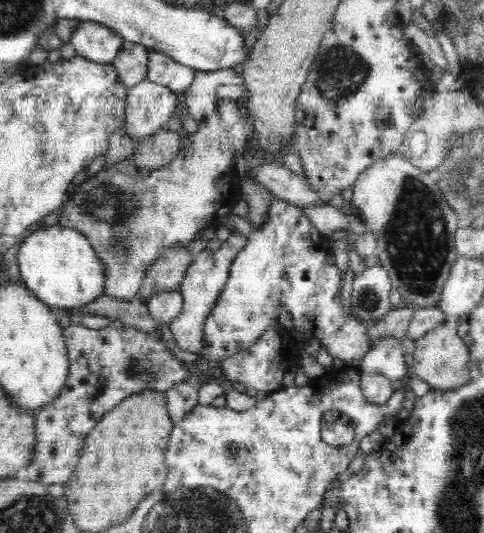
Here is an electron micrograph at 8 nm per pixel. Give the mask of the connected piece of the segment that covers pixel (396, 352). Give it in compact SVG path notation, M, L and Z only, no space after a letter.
M384 338L375 343L362 358L357 371L383 375L395 384L403 382L407 376L407 363L401 340Z

